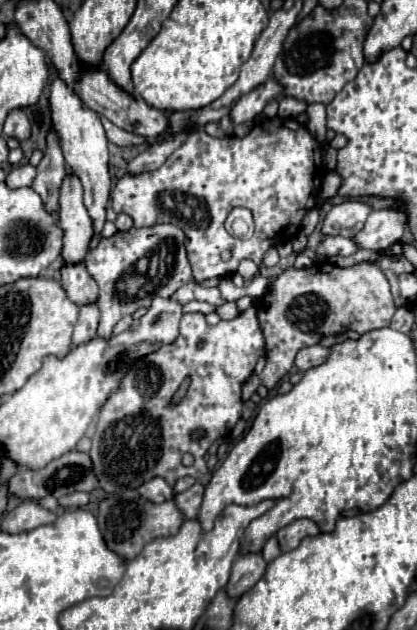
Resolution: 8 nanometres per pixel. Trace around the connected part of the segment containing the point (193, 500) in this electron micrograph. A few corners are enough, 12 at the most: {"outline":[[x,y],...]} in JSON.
{"outline":[[195,483],[173,499],[183,519],[197,517],[205,487]]}

